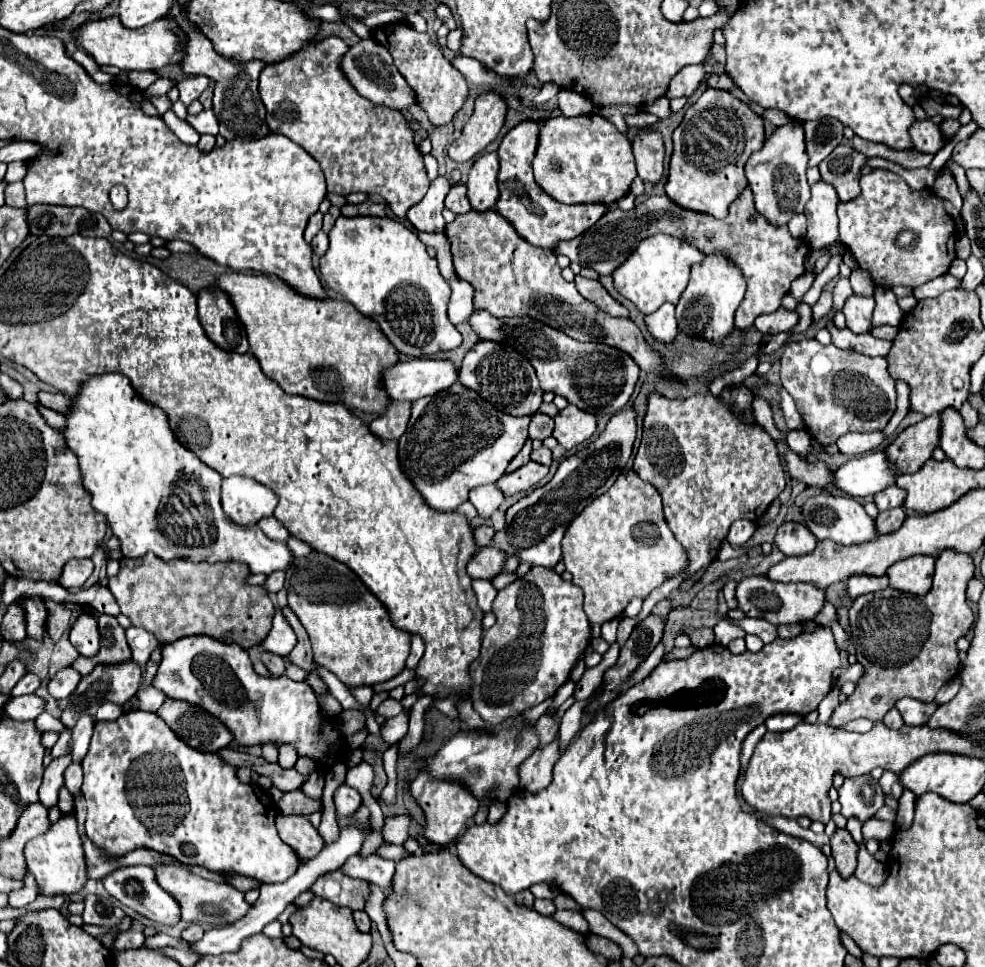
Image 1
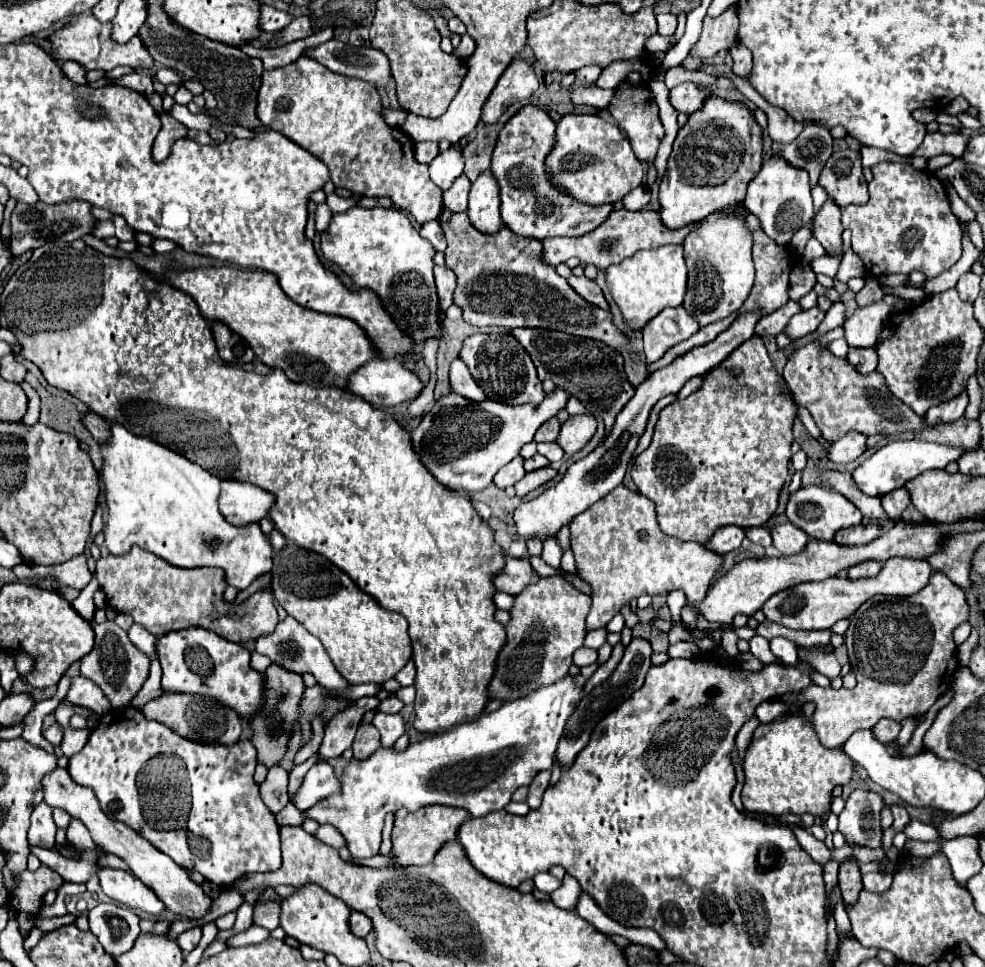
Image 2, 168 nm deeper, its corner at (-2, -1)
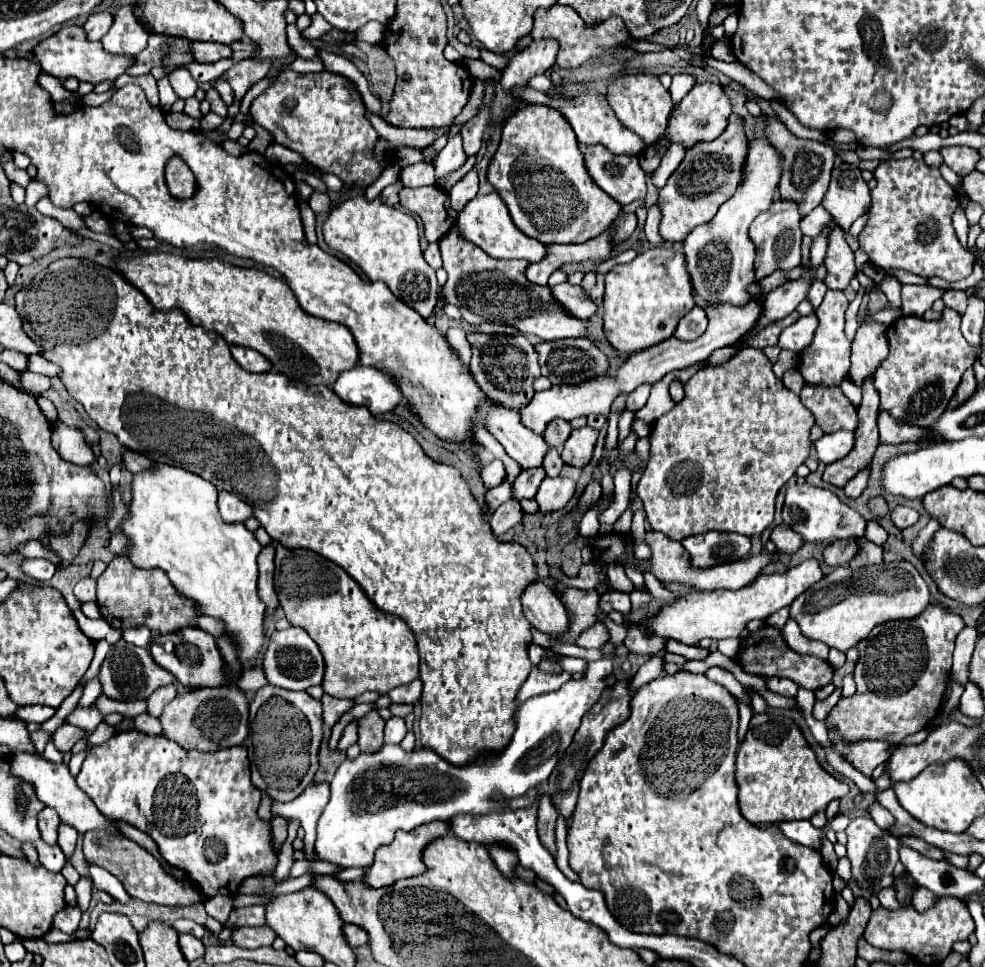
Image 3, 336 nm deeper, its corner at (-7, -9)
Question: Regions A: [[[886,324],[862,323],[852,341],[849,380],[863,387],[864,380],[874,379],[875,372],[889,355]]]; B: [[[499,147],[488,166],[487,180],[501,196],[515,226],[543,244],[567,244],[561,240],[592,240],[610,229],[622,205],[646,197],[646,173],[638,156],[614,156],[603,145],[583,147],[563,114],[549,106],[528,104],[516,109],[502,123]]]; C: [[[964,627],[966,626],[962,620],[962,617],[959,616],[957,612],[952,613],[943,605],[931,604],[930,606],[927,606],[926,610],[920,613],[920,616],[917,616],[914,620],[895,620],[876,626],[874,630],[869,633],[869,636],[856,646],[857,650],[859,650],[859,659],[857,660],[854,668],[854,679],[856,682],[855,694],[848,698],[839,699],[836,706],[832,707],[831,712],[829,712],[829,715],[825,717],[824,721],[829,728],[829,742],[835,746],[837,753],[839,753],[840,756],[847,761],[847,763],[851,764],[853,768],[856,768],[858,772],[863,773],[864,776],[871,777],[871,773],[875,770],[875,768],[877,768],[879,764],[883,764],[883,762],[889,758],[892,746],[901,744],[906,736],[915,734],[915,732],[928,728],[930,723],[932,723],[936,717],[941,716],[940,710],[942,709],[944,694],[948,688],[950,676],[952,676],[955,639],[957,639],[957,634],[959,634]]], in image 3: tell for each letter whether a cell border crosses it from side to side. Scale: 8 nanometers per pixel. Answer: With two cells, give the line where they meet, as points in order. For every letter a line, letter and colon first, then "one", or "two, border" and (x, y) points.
A: one
B: two, border (583, 147), (583, 162), (587, 174), (621, 205)
C: two, border (829, 728), (835, 728), (850, 742), (861, 739), (880, 739), (892, 745)

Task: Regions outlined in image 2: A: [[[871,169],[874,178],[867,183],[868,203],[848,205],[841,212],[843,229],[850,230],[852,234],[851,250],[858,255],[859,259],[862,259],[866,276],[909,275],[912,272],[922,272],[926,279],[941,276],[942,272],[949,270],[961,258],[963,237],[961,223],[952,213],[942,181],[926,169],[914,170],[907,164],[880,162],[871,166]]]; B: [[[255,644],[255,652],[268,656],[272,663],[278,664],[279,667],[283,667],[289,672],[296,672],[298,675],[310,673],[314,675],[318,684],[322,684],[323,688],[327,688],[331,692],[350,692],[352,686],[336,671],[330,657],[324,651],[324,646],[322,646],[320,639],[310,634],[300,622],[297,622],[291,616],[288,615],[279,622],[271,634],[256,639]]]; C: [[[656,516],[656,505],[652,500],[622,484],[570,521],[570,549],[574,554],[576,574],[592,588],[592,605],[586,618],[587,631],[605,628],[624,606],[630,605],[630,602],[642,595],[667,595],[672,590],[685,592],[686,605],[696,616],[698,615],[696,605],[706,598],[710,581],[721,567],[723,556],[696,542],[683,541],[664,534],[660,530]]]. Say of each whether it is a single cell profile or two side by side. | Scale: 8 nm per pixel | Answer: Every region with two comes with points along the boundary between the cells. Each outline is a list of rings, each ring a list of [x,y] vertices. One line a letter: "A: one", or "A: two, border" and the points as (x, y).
A: one
B: one
C: one

